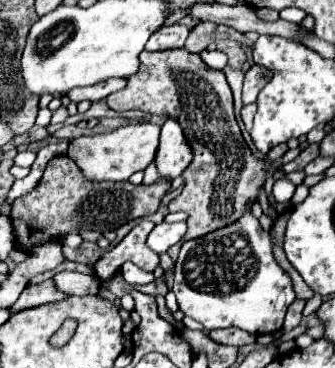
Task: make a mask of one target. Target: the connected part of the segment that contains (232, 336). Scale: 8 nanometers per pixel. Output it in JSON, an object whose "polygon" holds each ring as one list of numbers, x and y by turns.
{"polygon":[[227,328,227,330,215,330,209,332,209,336,213,336,215,342,219,344,233,344,233,346,243,346,243,344,255,344,257,336,243,332,239,328]]}

